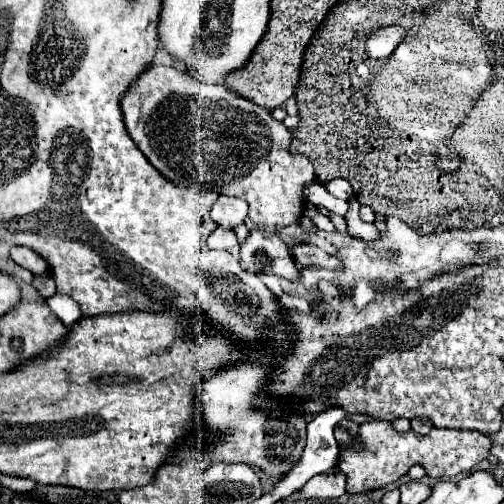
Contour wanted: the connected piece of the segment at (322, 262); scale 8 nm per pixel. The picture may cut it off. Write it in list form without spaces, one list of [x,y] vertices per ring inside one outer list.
[[[296,241],[294,245],[290,245],[290,253],[292,253],[292,259],[294,259],[294,263],[298,267],[316,265],[316,267],[326,267],[330,271],[340,271],[342,269],[340,259],[334,259],[326,251],[318,249],[314,243],[300,243],[300,241]]]

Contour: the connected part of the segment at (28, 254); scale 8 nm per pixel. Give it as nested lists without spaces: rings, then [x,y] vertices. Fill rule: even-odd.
[[[14,245],[14,247],[10,249],[10,257],[12,257],[18,265],[26,267],[28,271],[32,271],[34,275],[42,275],[42,273],[48,271],[46,259],[40,257],[36,251],[24,247],[24,245]]]

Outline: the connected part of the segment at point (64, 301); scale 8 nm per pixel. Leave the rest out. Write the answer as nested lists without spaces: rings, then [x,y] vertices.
[[[56,293],[54,297],[48,299],[48,305],[50,305],[52,313],[54,313],[66,327],[72,327],[72,325],[78,323],[80,317],[82,317],[78,303],[72,301],[70,295],[60,295],[60,293]]]

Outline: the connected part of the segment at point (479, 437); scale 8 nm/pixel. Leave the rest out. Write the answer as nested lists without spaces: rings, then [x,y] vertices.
[[[366,421],[358,427],[354,443],[340,451],[338,469],[346,475],[348,493],[370,493],[398,481],[412,465],[422,465],[428,477],[442,479],[470,471],[482,459],[488,459],[494,465],[499,464],[497,457],[490,453],[490,447],[490,439],[480,431],[432,427],[428,435],[418,435],[414,431],[396,433],[388,421]]]

